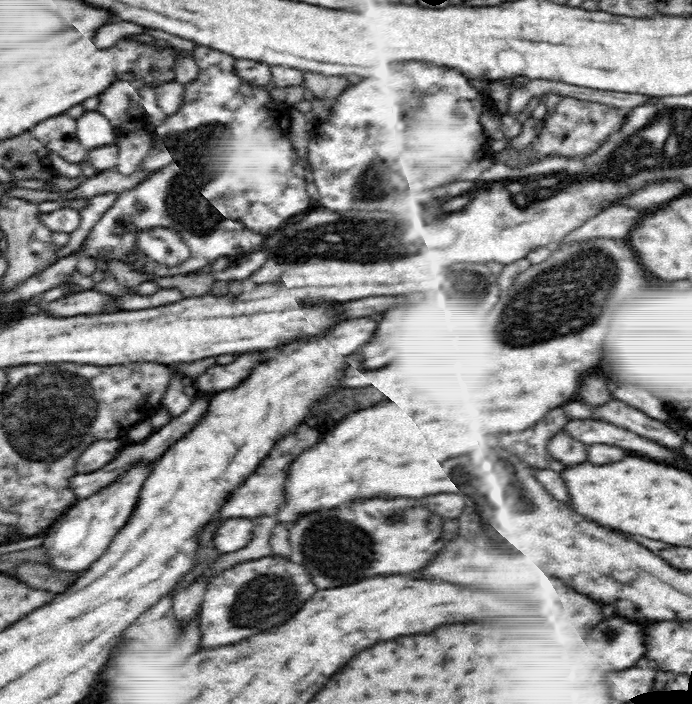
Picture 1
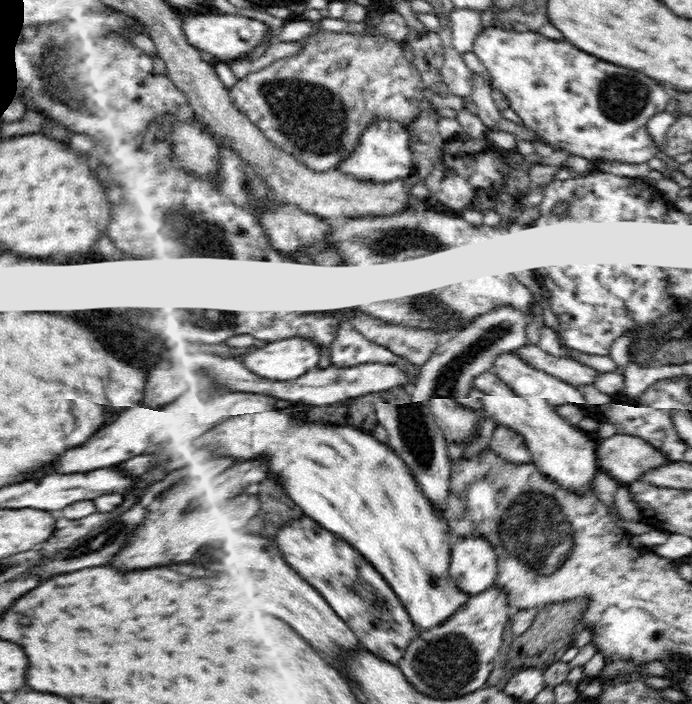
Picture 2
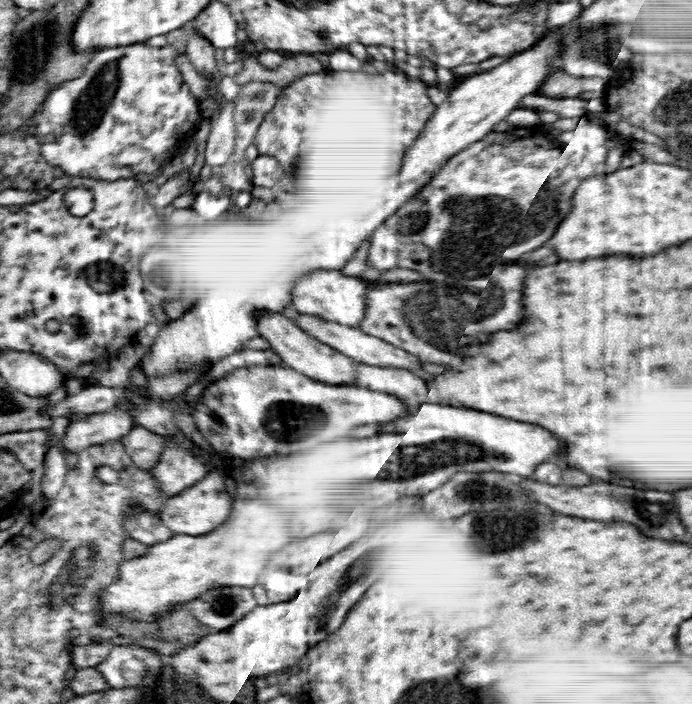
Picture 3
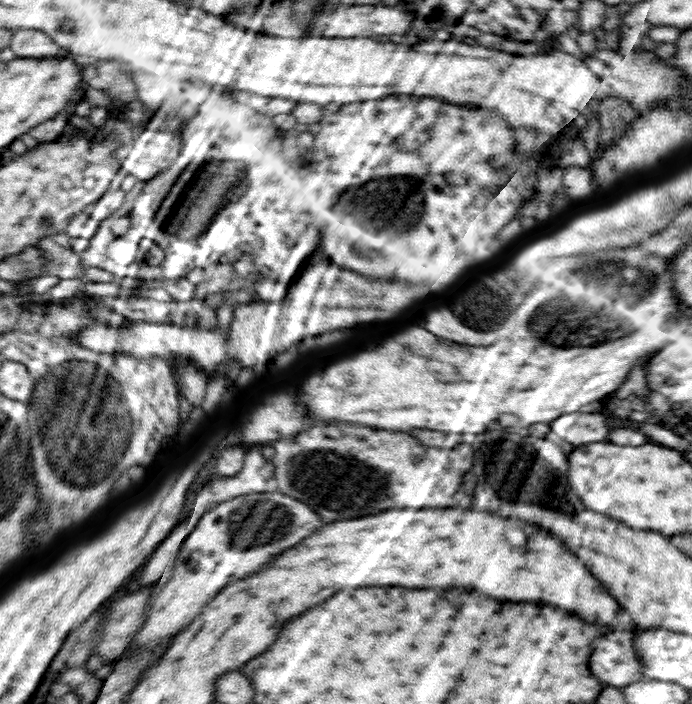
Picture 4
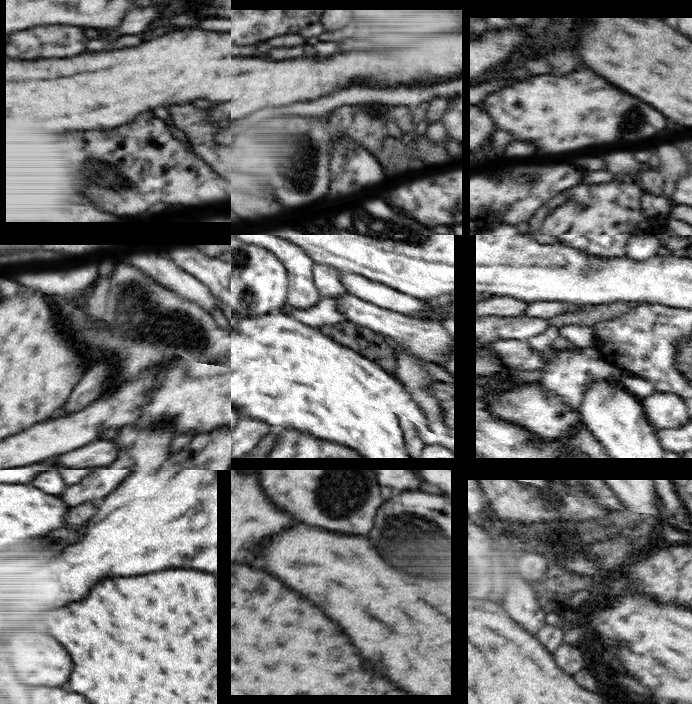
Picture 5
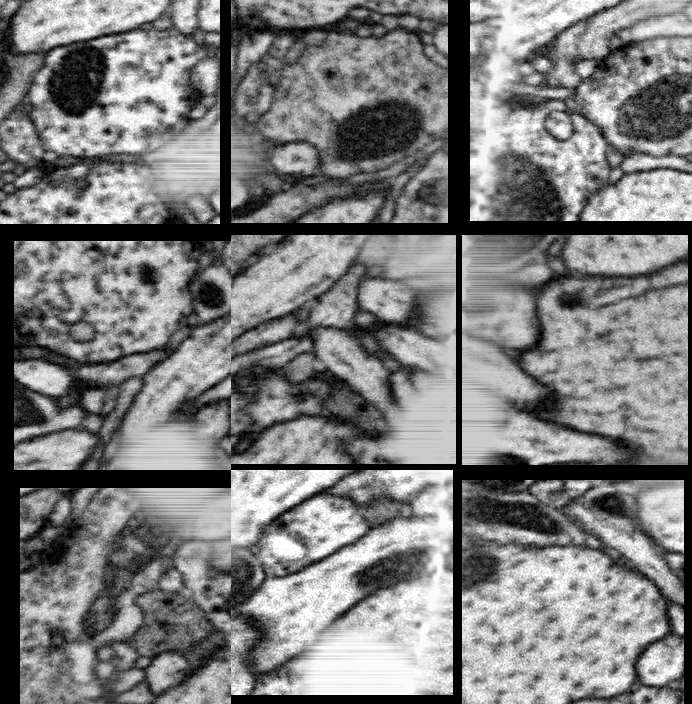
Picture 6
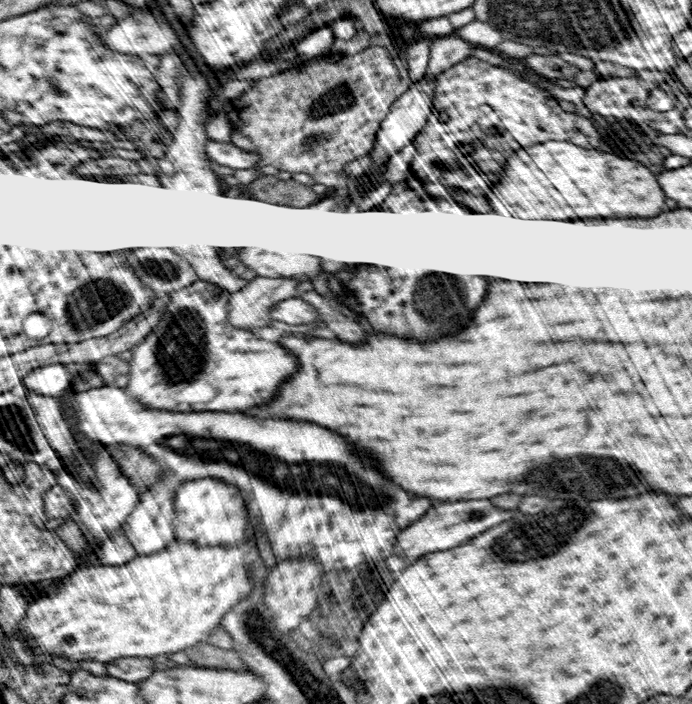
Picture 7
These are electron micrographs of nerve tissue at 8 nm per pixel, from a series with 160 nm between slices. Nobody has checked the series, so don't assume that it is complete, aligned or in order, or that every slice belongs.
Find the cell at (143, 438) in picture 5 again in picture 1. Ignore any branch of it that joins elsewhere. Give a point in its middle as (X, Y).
(531, 446)

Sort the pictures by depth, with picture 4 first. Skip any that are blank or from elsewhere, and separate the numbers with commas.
4, 1, 5, 2, 6, 3, 7

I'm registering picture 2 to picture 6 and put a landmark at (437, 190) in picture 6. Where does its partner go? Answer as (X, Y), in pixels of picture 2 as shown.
(267, 192)

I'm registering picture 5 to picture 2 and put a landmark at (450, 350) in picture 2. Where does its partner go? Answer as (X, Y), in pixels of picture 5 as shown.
(420, 302)

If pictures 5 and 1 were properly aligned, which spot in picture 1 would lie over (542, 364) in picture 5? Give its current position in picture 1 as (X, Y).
(192, 414)

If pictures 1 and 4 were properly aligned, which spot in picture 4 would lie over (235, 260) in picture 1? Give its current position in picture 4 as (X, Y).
(219, 259)

